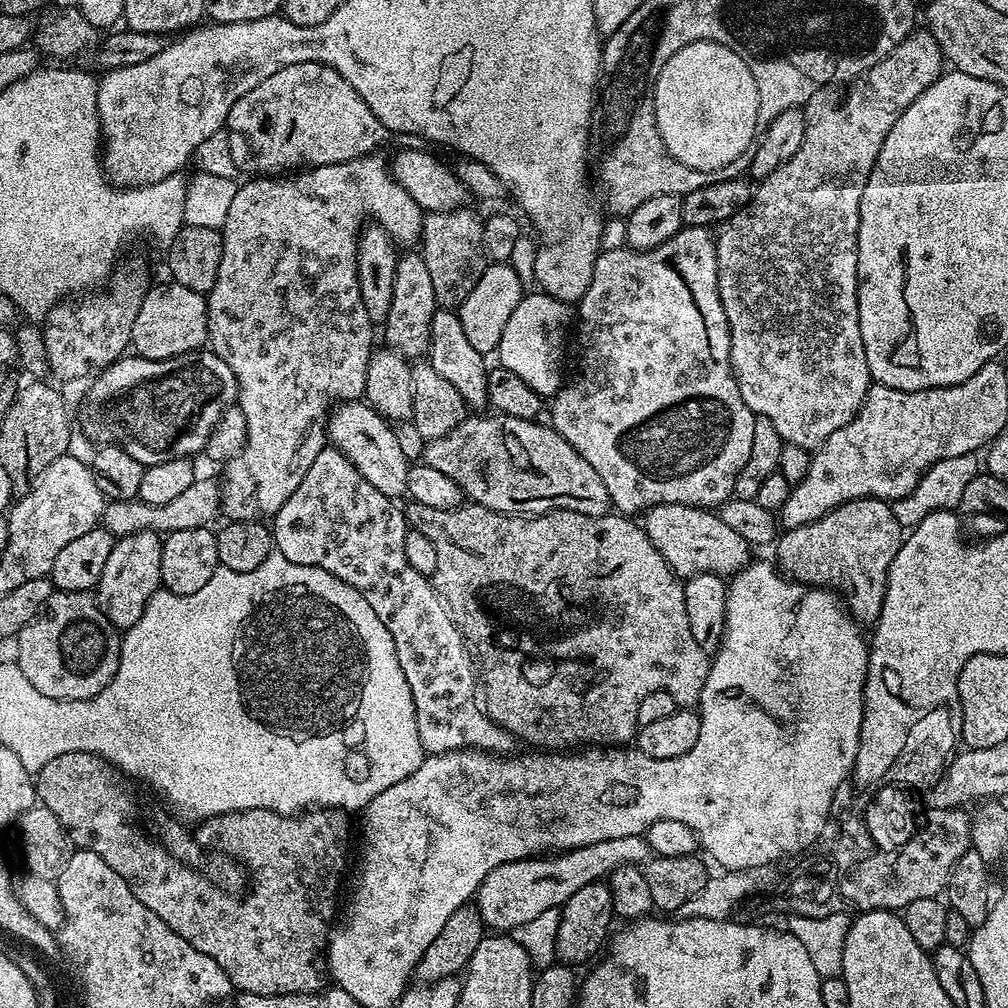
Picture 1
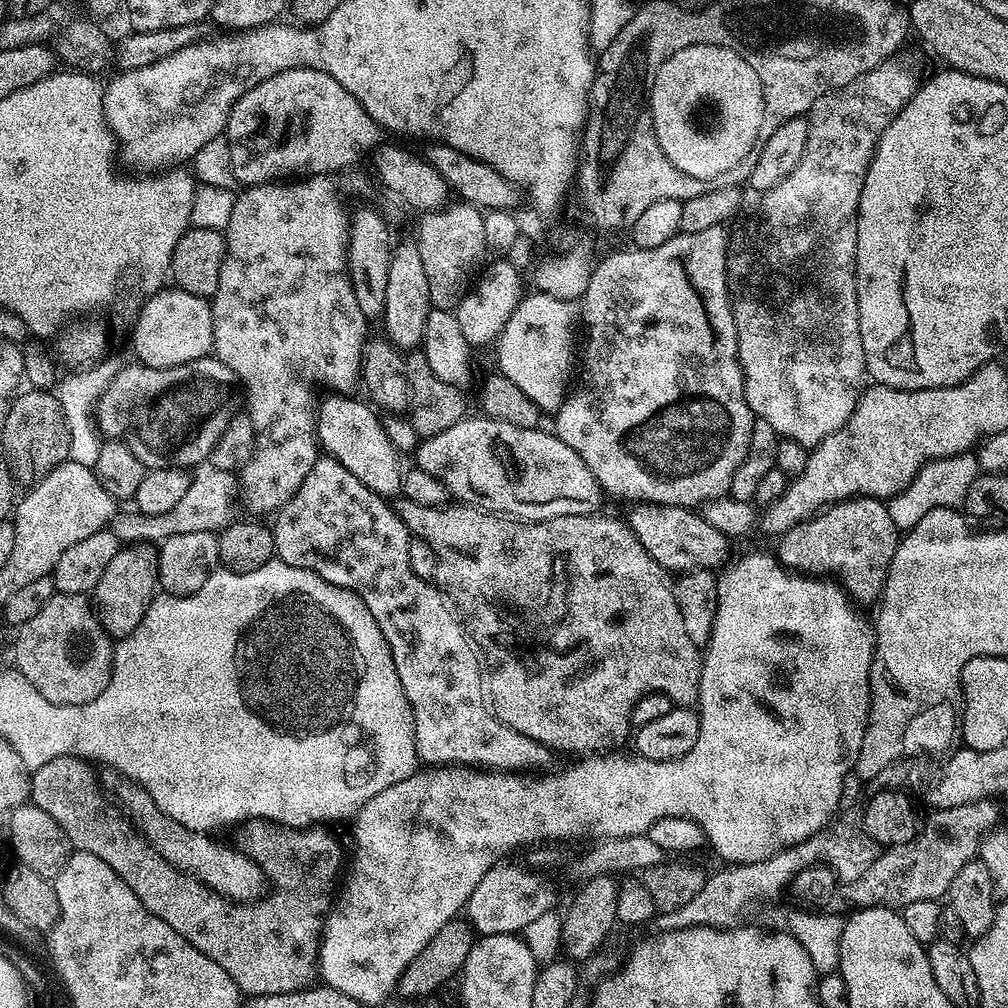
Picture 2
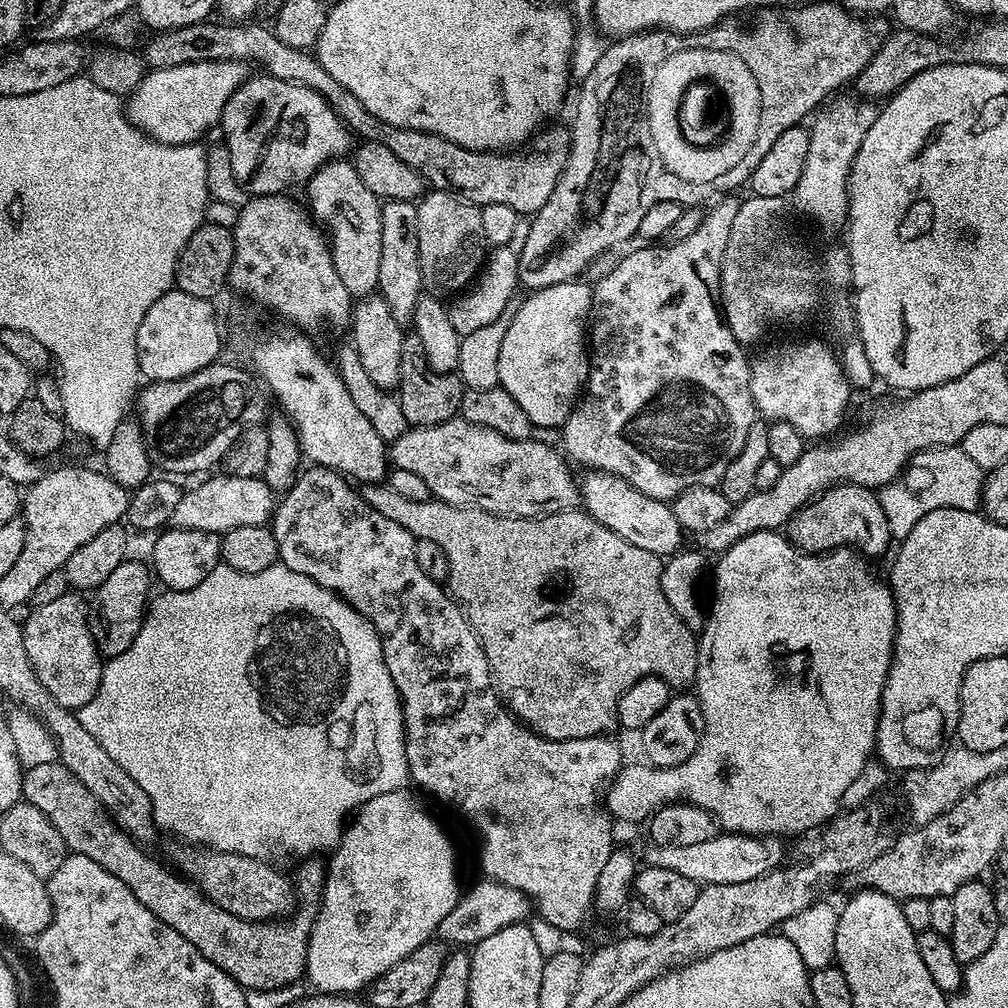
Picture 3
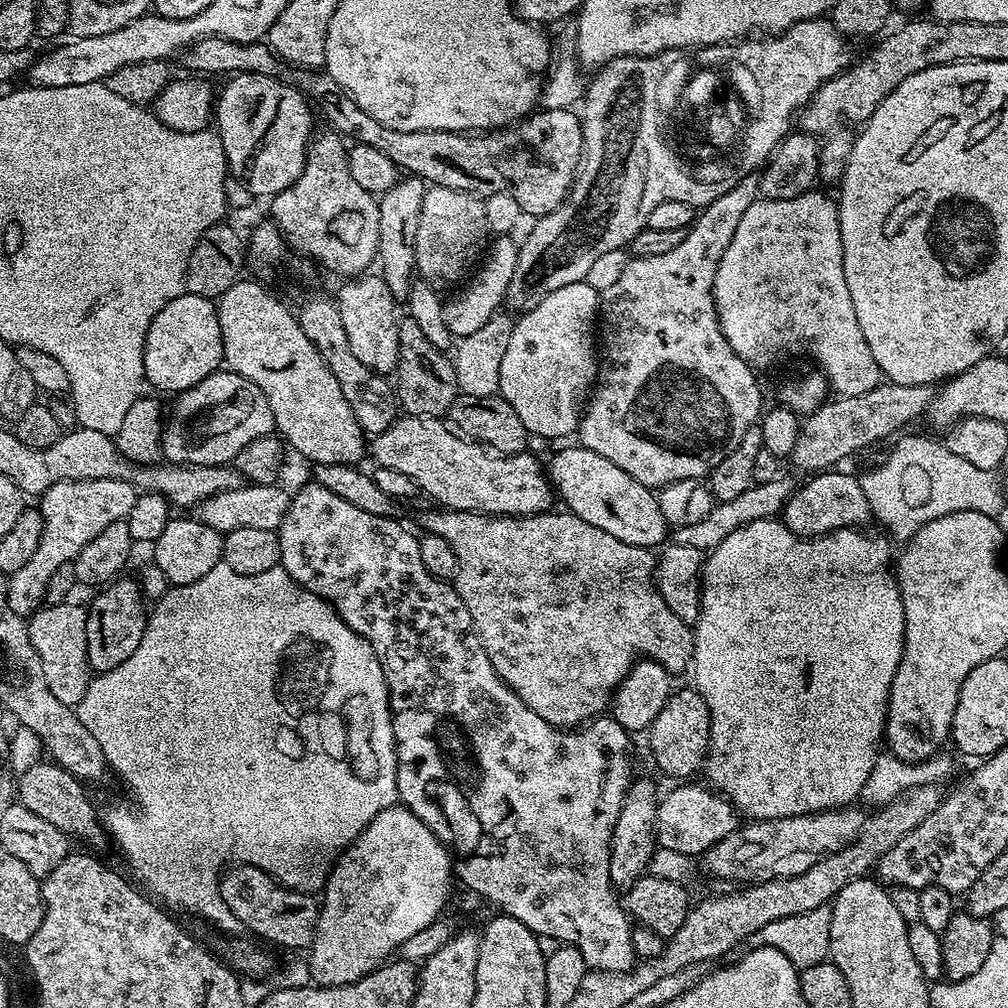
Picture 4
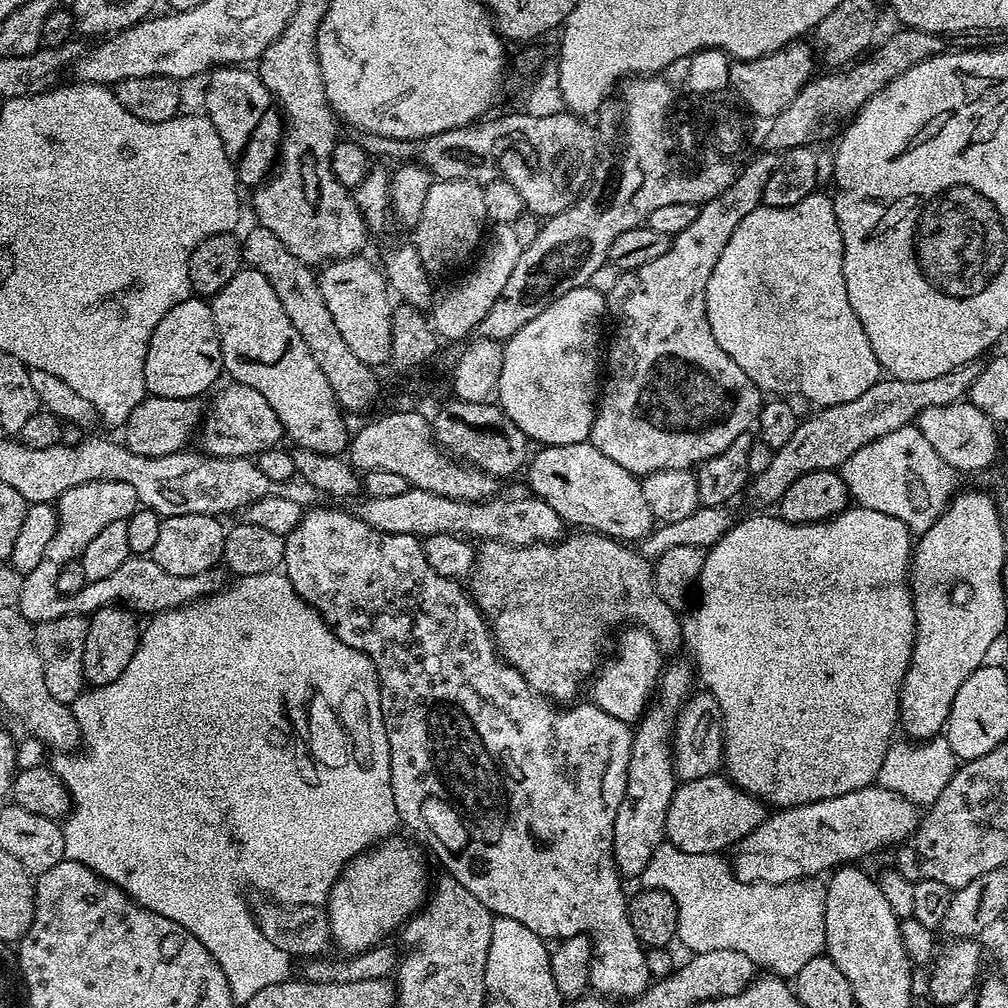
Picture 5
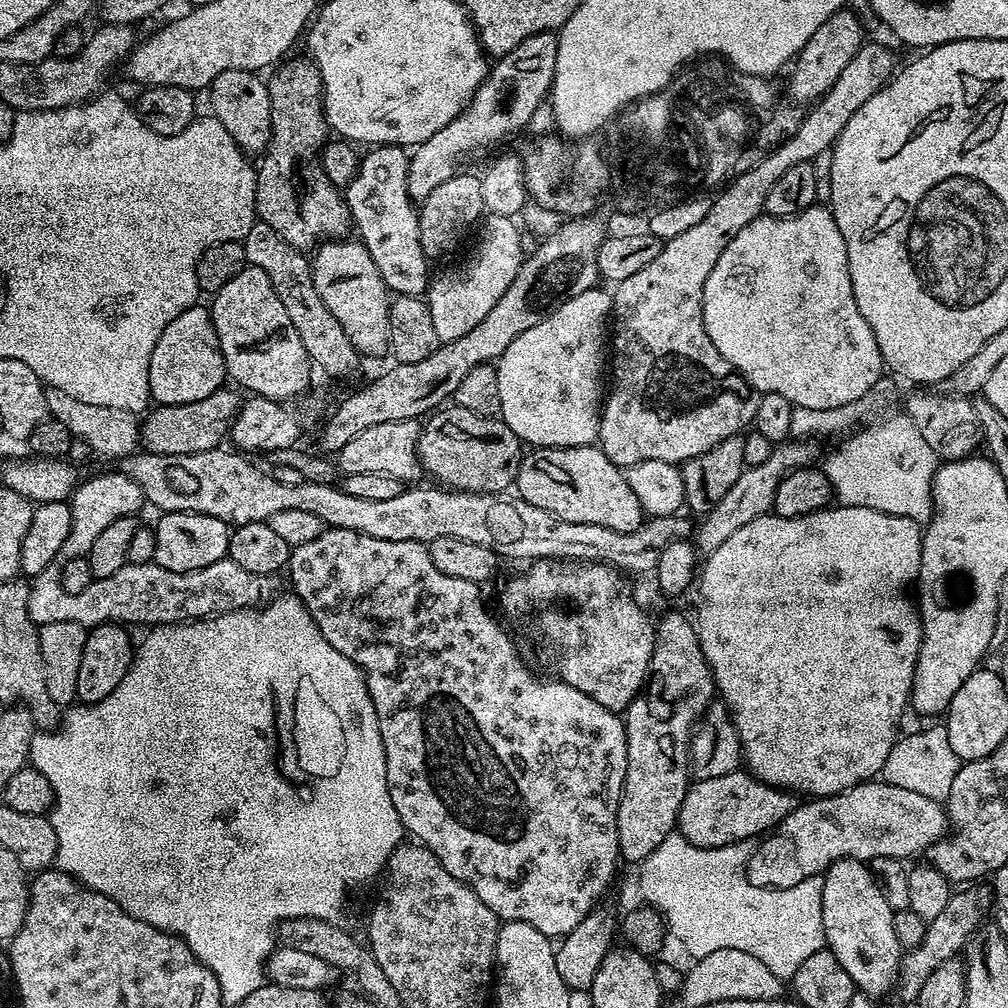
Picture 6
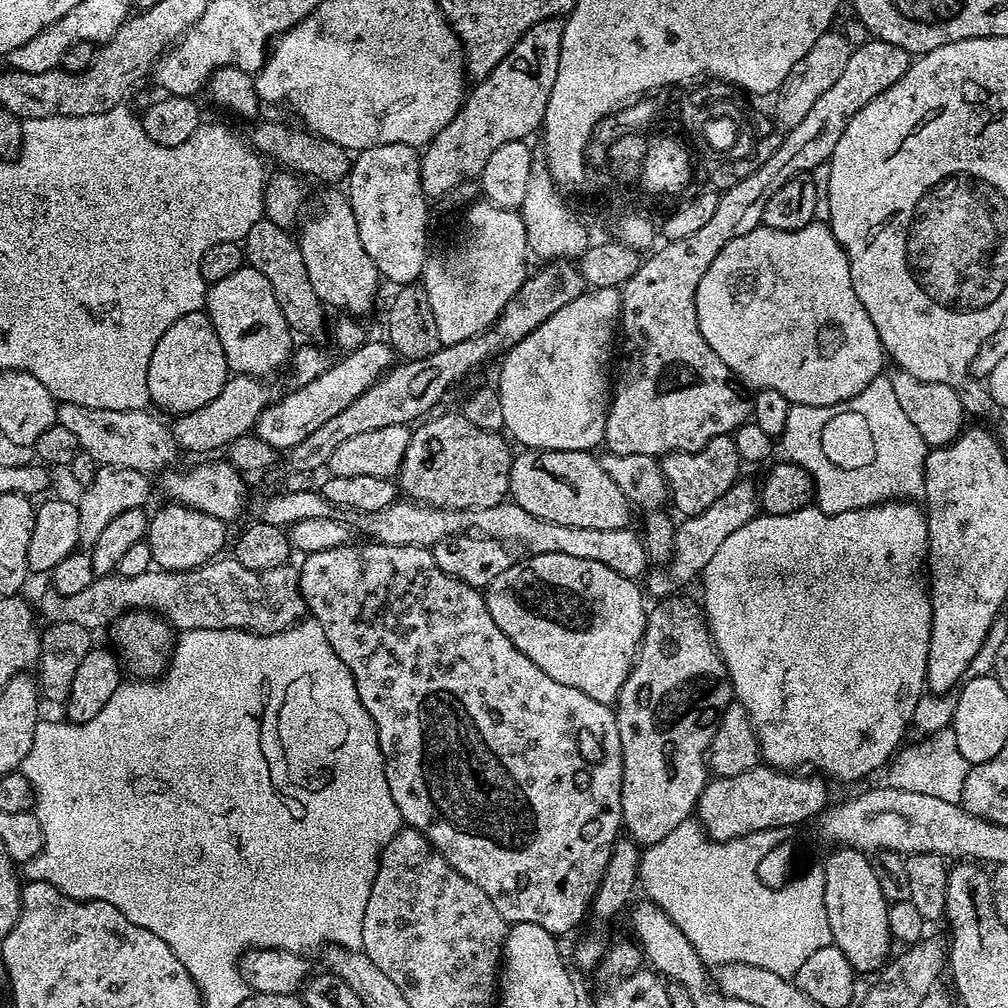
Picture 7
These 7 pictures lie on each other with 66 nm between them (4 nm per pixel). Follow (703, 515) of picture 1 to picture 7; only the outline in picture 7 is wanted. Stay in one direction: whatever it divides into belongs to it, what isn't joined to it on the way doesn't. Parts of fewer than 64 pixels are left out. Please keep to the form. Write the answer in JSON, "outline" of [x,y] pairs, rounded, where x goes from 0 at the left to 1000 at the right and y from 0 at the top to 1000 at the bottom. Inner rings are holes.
{"outline":[[[520,446],[509,455],[508,465],[506,466],[506,482],[504,483],[504,492],[514,502],[518,502],[518,506],[522,506],[522,510],[530,510],[530,514],[538,514],[542,518],[554,518],[554,522],[577,522],[577,526],[613,526],[614,524],[624,523],[628,505],[623,499],[621,490],[617,490],[617,486],[613,484],[612,479],[605,474],[605,470],[601,470],[601,466],[597,466],[594,455],[587,448],[542,448],[539,446]]]}

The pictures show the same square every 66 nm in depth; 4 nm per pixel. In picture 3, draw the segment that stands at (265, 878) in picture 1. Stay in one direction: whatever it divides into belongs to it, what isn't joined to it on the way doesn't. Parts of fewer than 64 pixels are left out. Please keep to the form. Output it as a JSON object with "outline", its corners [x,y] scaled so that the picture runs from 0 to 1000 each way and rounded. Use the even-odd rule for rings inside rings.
{"outline":[[[42,756],[38,760],[27,763],[24,767],[23,793],[27,797],[38,800],[38,804],[42,804],[42,808],[46,808],[46,812],[50,812],[50,815],[54,815],[54,823],[58,823],[58,827],[62,827],[68,846],[76,845],[85,851],[93,851],[93,855],[97,855],[97,859],[101,859],[101,863],[109,863],[109,867],[113,867],[113,871],[117,871],[117,875],[125,875],[129,887],[133,887],[133,891],[137,891],[137,895],[141,895],[141,899],[145,899],[145,903],[149,903],[149,907],[161,911],[161,915],[165,915],[165,919],[169,919],[169,923],[177,923],[177,927],[181,927],[181,931],[185,931],[185,935],[196,938],[199,946],[208,950],[208,954],[212,954],[212,958],[216,958],[216,962],[228,966],[228,970],[232,970],[232,974],[236,974],[239,980],[247,985],[271,984],[277,980],[285,981],[286,976],[292,975],[297,968],[299,971],[303,967],[306,958],[306,928],[310,926],[310,914],[313,911],[314,898],[317,896],[318,889],[321,888],[323,857],[320,852],[317,854],[317,851],[306,851],[299,856],[302,858],[295,863],[294,871],[292,869],[293,892],[297,894],[298,898],[289,908],[285,911],[267,914],[241,913],[216,900],[192,876],[181,872],[174,864],[166,865],[161,858],[146,849],[139,842],[142,840],[115,816],[107,803],[102,802],[97,796],[97,792],[93,792],[93,788],[89,788],[89,784],[85,784],[85,780],[81,780],[81,776],[77,776],[77,772],[69,766],[64,758]]]}

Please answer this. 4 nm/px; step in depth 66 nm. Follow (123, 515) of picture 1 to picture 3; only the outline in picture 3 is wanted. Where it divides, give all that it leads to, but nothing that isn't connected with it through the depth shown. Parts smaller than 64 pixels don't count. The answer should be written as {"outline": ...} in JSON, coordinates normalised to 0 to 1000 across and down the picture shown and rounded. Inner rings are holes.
{"outline":[[[219,470],[187,485],[180,491],[168,519],[179,525],[201,526],[214,531],[235,525],[236,522],[265,521],[273,508],[273,487],[261,473],[240,474]]]}

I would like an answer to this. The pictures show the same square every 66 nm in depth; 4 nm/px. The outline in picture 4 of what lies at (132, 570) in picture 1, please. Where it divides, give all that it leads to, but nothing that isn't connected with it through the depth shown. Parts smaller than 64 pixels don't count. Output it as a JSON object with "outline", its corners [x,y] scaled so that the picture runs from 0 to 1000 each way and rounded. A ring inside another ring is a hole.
{"outline":[[[116,573],[100,582],[91,596],[86,596],[87,612],[85,613],[85,653],[92,668],[108,667],[113,661],[121,661],[133,645],[137,645],[137,637],[141,637],[141,629],[145,625],[147,607],[145,591],[136,576]]]}

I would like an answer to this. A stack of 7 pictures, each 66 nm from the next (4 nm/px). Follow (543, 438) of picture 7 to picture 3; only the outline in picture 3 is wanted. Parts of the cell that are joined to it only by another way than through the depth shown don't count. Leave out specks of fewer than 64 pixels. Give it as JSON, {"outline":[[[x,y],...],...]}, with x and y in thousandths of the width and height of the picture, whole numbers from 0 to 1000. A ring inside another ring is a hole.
{"outline":[[[563,278],[521,293],[495,348],[495,384],[501,385],[506,395],[522,407],[522,415],[533,426],[559,423],[583,375],[581,322],[587,308],[588,283],[577,279]]]}

